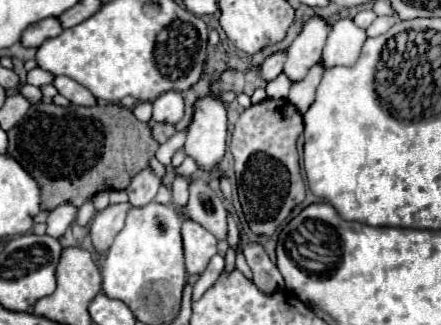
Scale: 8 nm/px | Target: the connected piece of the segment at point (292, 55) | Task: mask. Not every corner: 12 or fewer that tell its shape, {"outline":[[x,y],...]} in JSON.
{"outline":[[312,17],[288,49],[284,75],[296,83],[322,57],[330,25]]}

